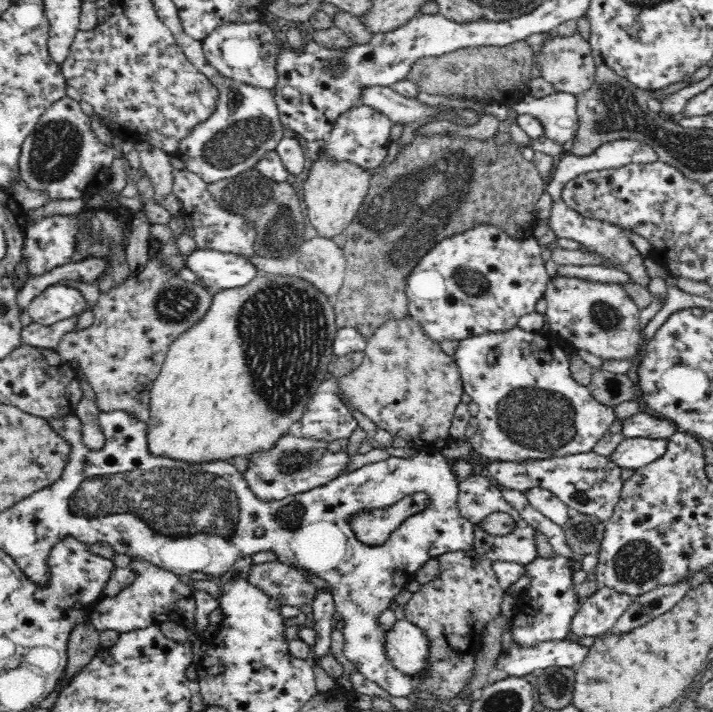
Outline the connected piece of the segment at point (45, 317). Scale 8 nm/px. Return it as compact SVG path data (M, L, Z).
M53 288L36 296L27 312L35 323L49 326L80 315L86 306L86 300L79 290Z

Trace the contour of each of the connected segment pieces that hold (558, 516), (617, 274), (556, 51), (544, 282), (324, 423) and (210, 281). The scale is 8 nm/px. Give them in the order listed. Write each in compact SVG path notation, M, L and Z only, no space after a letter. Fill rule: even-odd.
M532 486L524 494L527 496L528 502L540 514L543 514L546 518L554 522L554 524L558 524L558 526L562 526L573 513L567 504L564 504L564 502L554 496L549 490L540 486Z
M568 264L568 266L558 267L558 276L561 277L577 277L578 279L588 280L601 284L624 284L624 282L633 282L629 274L625 271L614 267L598 265L576 265Z
M578 31L569 37L560 36L546 39L539 55L533 57L533 65L538 64L541 68L540 78L550 82L556 91L578 95L589 90L596 81L596 68L599 63L597 55L592 50L589 41L582 39Z
M486 222L440 240L420 258L405 279L406 315L416 319L424 335L438 343L443 340L461 341L488 333L502 334L516 328L520 318L535 312L535 306L549 284L550 276L540 256L540 247L534 236L516 239L495 224Z
M316 392L301 417L302 437L333 441L349 438L357 421L336 393Z
M197 248L185 260L185 266L196 274L197 280L210 286L210 292L247 286L262 274L248 257L212 249Z

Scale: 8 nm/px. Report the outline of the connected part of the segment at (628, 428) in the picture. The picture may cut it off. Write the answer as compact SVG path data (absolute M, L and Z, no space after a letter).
M638 413L623 421L622 434L628 438L661 438L667 440L677 432L677 425L646 413Z

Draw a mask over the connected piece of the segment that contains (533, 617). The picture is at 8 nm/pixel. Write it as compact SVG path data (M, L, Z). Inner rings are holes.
M555 554L549 559L536 558L534 562L524 565L525 574L530 576L530 584L517 598L511 618L511 635L518 646L528 648L539 642L565 639L570 632L572 616L580 610L578 596L572 587L573 560Z

